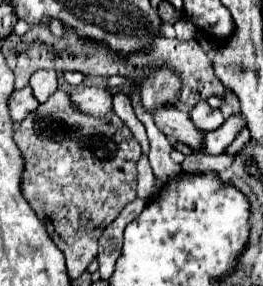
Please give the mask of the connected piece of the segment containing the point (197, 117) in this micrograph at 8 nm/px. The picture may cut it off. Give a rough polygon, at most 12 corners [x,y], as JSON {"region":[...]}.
{"region":[[197,102],[191,110],[193,124],[199,130],[213,130],[207,102]]}

